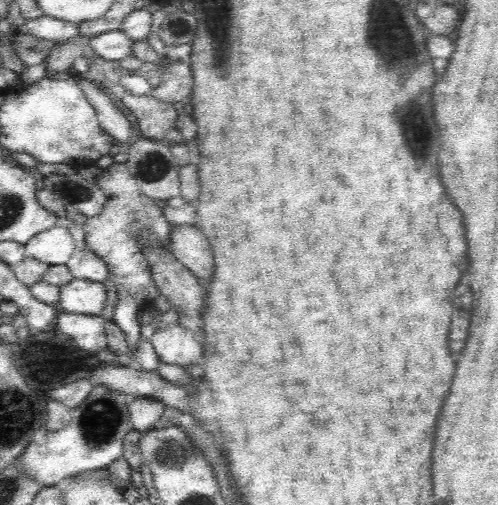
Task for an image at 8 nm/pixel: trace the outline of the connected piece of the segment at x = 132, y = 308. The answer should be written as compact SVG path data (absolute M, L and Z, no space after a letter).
M130 294L118 295L111 319L124 332L126 344L130 348L130 353L133 353L143 338L141 325L138 322L138 301L130 297Z

